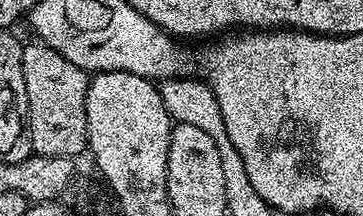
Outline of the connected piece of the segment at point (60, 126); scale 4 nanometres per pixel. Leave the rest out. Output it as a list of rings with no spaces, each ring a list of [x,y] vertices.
[[[28,41],[22,53],[22,75],[26,77],[28,132],[33,152],[63,159],[85,154],[88,145],[86,93],[90,82],[89,72],[83,71],[62,53],[50,49],[44,43]]]

